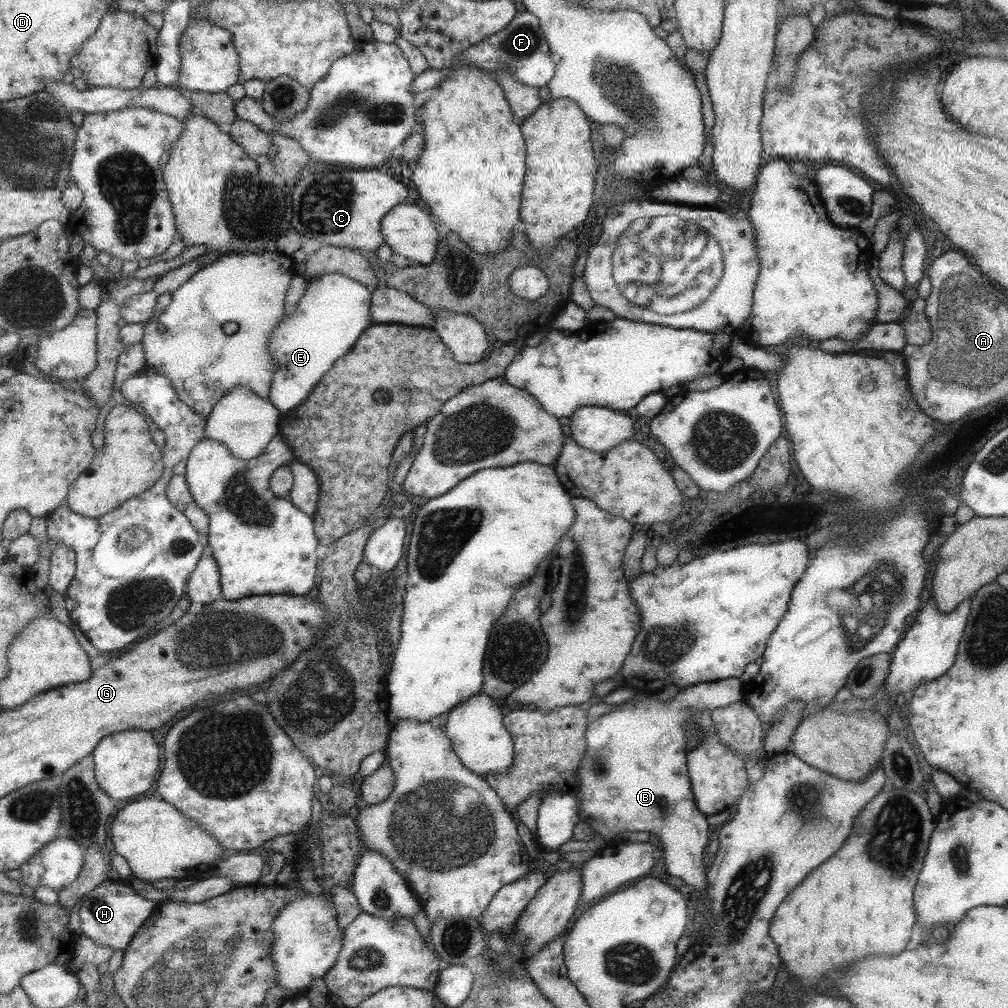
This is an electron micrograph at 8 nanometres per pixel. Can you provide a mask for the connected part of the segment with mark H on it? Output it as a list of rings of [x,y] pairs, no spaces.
[[[105,881],[83,898],[80,909],[82,932],[84,936],[93,939],[97,944],[104,944],[117,952],[119,950],[124,952],[137,929],[147,917],[151,917],[154,909],[153,902],[140,897],[132,888],[125,888],[122,882]]]

